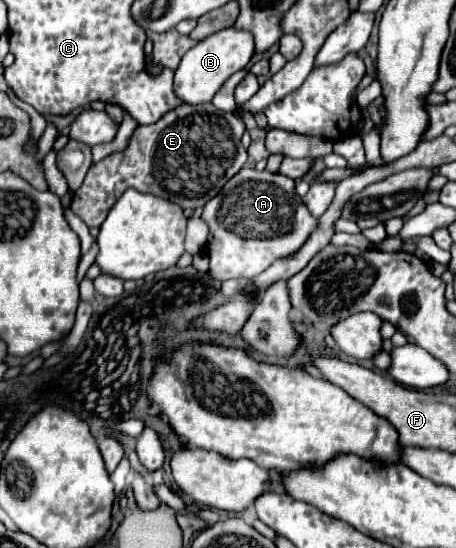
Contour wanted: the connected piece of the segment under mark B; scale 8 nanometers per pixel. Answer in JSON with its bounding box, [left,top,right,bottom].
[174,26,254,104]

